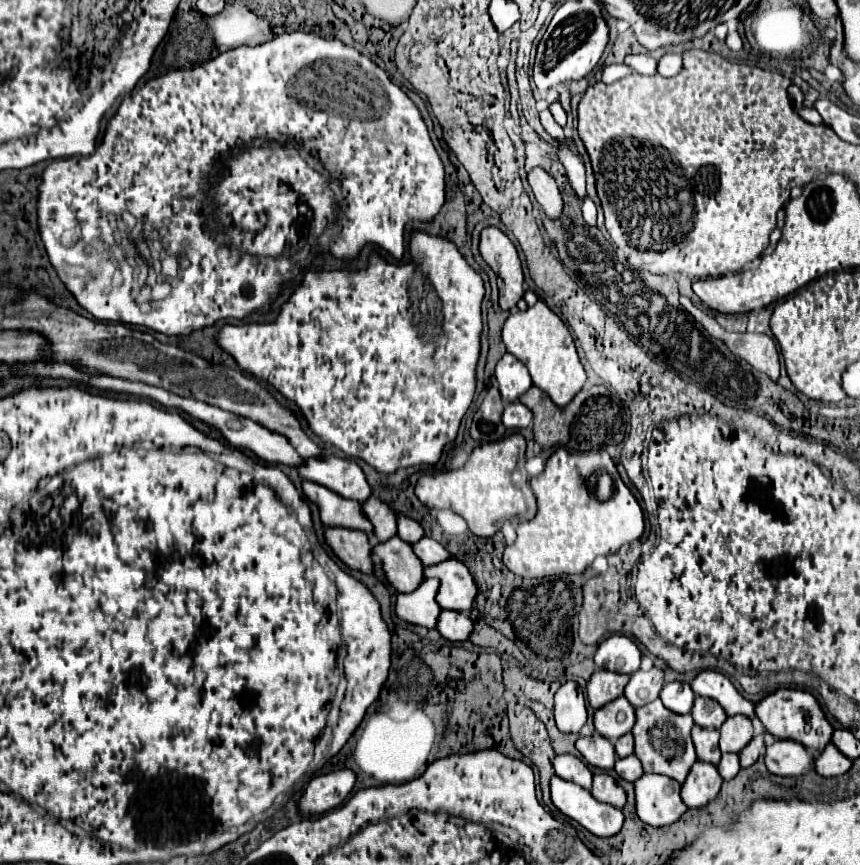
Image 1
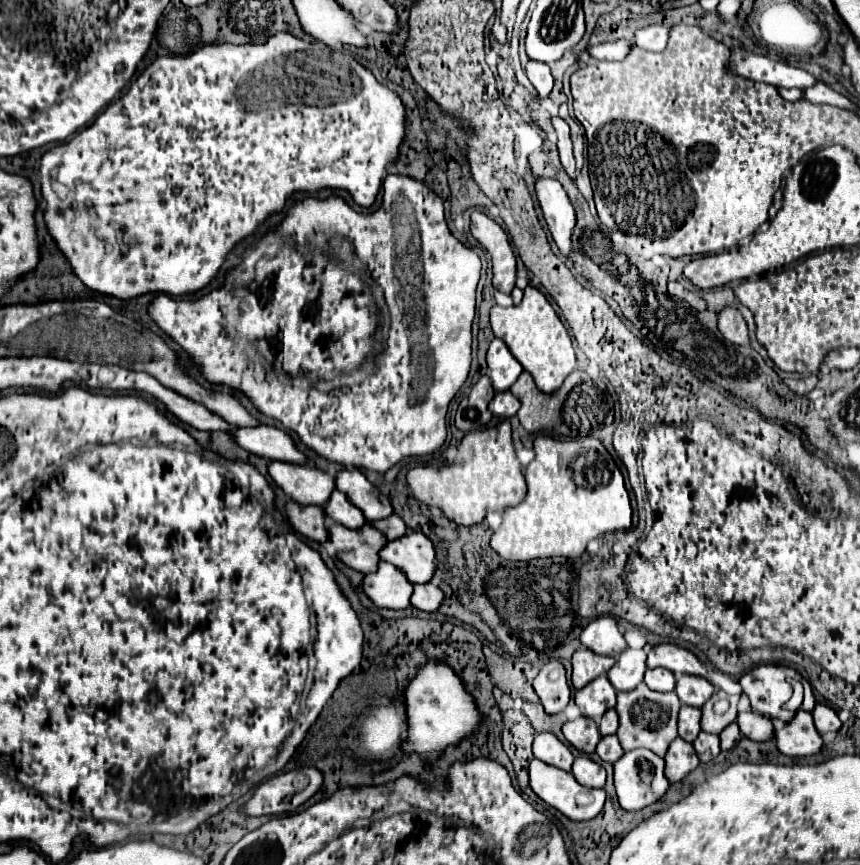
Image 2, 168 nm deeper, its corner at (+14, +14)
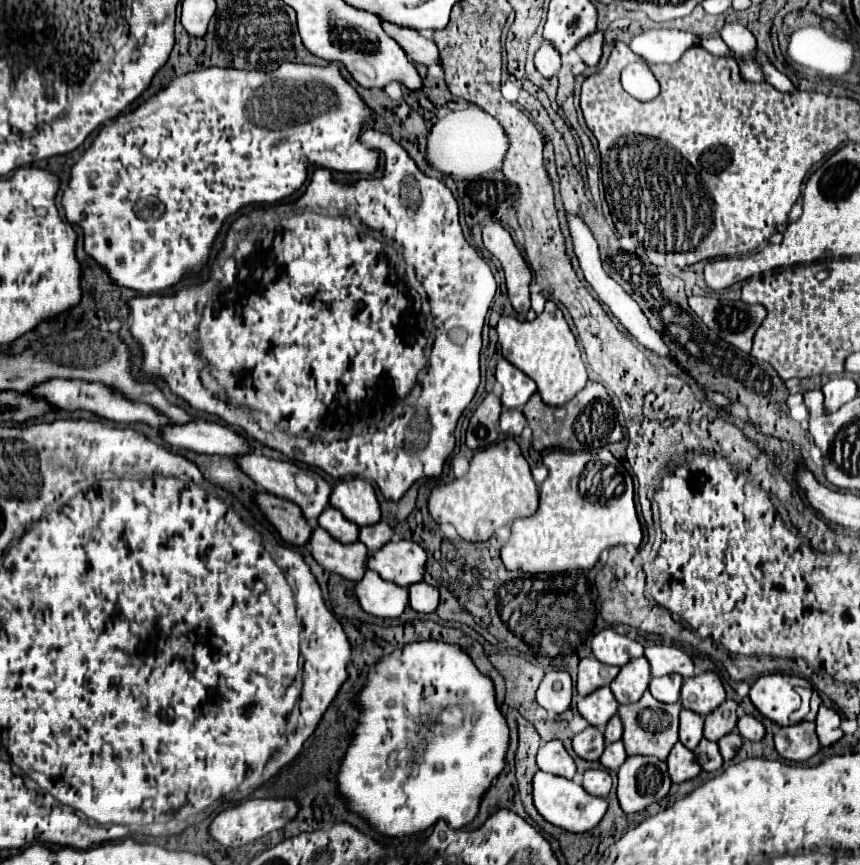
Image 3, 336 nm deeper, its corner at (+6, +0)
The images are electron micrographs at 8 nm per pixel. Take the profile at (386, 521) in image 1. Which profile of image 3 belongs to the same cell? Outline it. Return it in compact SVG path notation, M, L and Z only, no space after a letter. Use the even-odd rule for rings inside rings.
M328 506L320 516L318 516L318 524L338 542L342 544L352 544L354 540L358 540L358 526L354 526L350 520L346 520L340 510L334 510L332 506Z

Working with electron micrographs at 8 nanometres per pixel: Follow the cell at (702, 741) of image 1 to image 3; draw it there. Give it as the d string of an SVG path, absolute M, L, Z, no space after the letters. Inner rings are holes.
M686 708L680 710L680 742L688 750L694 750L698 746L698 742L702 740L702 726L704 726L702 716L698 716Z

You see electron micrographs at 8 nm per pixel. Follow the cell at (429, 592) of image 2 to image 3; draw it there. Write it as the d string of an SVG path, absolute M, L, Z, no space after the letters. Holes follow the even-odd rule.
M416 582L414 586L408 586L408 598L410 606L418 612L434 612L438 608L438 588L426 584L426 582Z

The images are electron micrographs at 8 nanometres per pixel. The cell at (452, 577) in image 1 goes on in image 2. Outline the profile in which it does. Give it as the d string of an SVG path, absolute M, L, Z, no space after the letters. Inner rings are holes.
M408 532L402 540L388 542L382 560L402 568L412 584L428 584L436 572L436 550L422 532Z

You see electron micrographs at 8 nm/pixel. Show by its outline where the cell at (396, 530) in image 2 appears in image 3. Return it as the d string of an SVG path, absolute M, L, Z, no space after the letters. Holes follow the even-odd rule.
M376 522L370 526L360 526L358 540L362 544L366 544L366 548L370 552L374 552L374 550L378 550L378 546L384 546L388 540L392 540L392 534L394 532L386 522Z

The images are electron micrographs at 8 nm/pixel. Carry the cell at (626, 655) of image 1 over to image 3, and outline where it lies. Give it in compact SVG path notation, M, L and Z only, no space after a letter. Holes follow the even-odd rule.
M604 628L592 638L592 654L604 664L624 666L630 658L642 656L644 646L626 634L618 634L614 628Z

